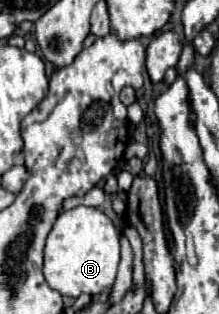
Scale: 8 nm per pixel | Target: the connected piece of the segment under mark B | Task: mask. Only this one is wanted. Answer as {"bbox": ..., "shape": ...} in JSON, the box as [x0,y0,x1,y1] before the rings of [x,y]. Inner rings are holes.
{"bbox":[44,206,120,298],"shape":[[[76,206],[58,216],[46,238],[44,248],[44,278],[50,288],[62,296],[78,298],[80,294],[106,294],[116,278],[120,264],[120,238],[114,222],[100,210]]]}

